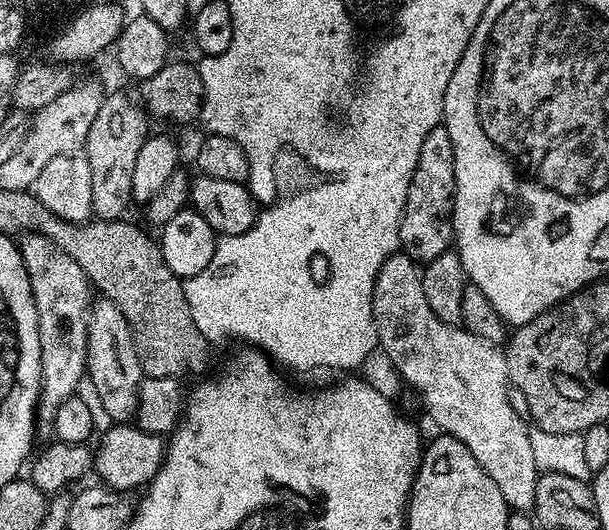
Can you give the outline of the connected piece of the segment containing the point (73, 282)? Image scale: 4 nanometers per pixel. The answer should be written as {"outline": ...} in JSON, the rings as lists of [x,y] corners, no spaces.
{"outline":[[[23,234],[18,251],[22,254],[24,269],[32,285],[42,350],[42,391],[38,395],[36,419],[39,424],[50,425],[56,417],[56,409],[76,394],[86,373],[92,285],[80,265],[76,265],[76,261],[72,261],[72,257],[68,257],[68,253],[64,253],[48,237]]]}

